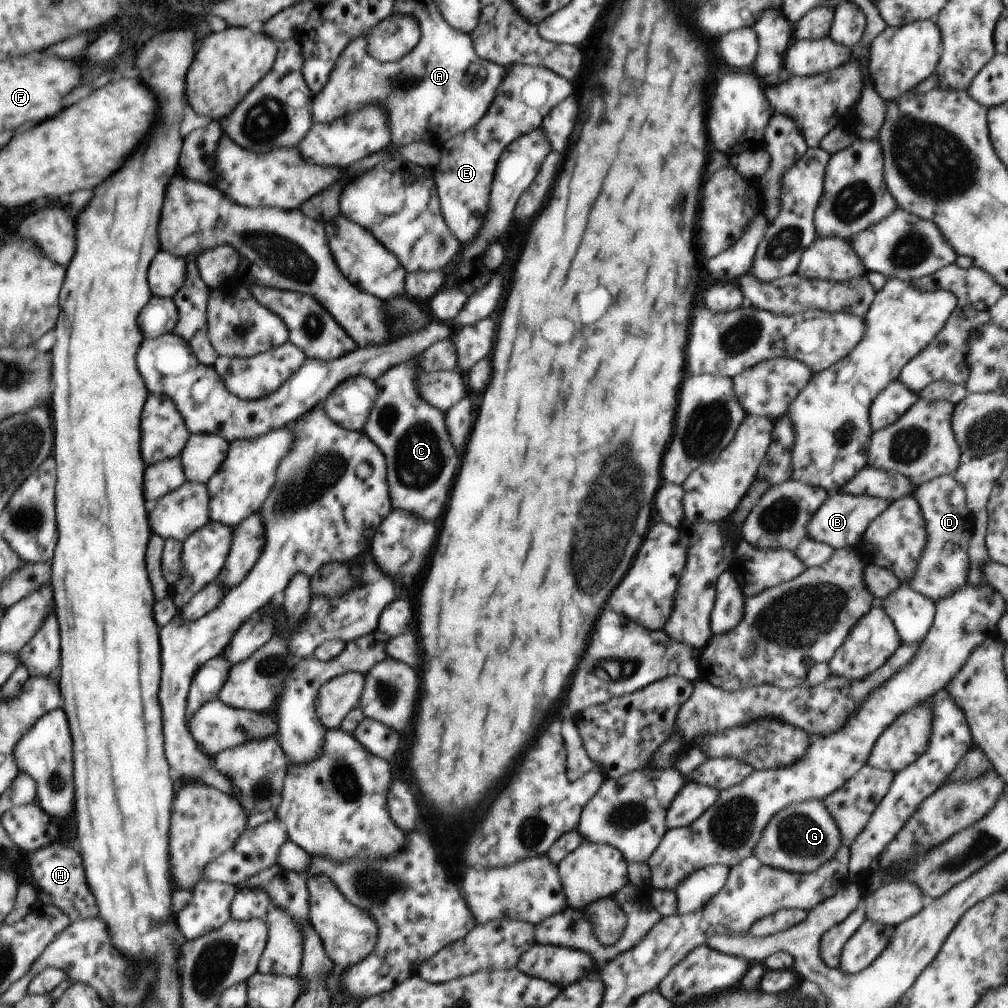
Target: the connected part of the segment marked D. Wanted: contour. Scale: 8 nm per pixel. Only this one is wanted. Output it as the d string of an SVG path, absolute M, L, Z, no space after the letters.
M942 475L918 485L913 497L919 502L925 518L928 542L918 561L915 574L910 581L900 581L910 585L916 592L930 600L940 600L958 591L966 584L969 556L966 556L966 542L975 531L975 518L967 508L966 491L953 475Z

